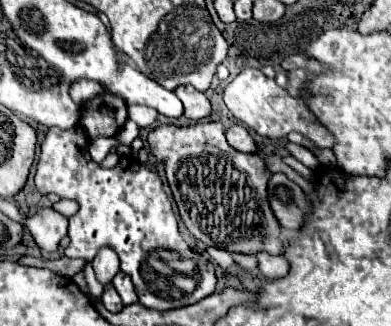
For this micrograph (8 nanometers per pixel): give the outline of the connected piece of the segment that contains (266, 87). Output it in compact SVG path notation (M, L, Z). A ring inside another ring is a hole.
M245 68L241 74L235 76L235 80L225 88L223 92L225 106L231 110L231 114L247 128L253 128L259 136L281 140L287 138L289 132L299 132L307 140L311 140L317 148L331 148L333 146L333 134L321 126L311 114L311 110L305 106L305 100L293 98L287 94L285 88L279 88L275 80L267 78L257 68Z

